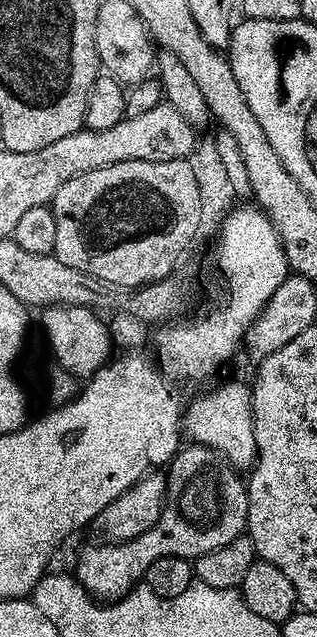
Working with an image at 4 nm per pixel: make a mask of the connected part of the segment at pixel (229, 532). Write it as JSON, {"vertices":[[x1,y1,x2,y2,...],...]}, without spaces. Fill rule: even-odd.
{"vertices":[[195,443,187,444,187,446,187,449,186,446,179,448,174,454,173,461,169,462,166,473,166,502,156,524,148,531,144,531,144,535,126,541,123,545,94,543,94,546,83,555,77,572,87,590,94,591,94,588,105,577,114,577,115,594,125,595,145,578,148,567,152,567,156,559,161,557,197,559,200,555,208,555,208,551,216,551,216,547,224,547,224,543,232,543,232,539,246,533,246,520,248,519,246,481,238,478,239,474,208,446]]}

